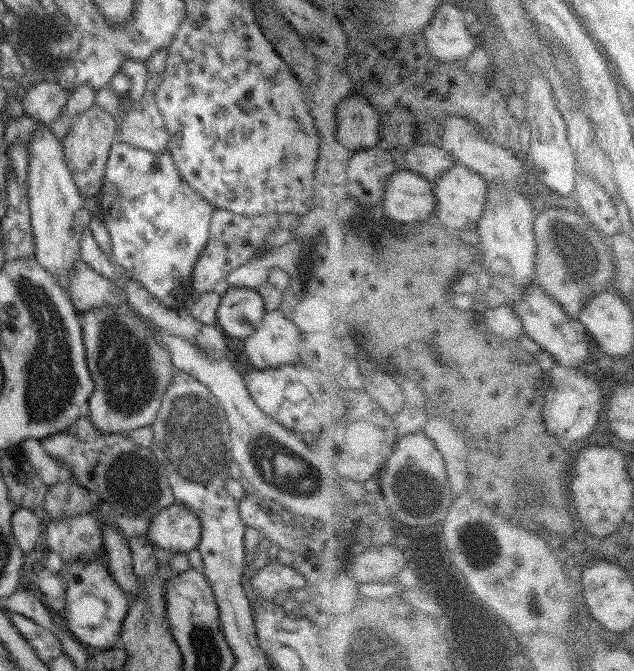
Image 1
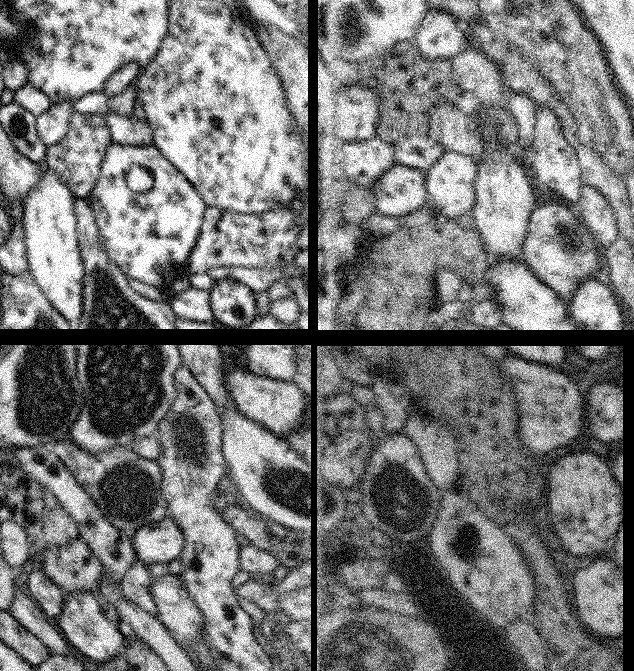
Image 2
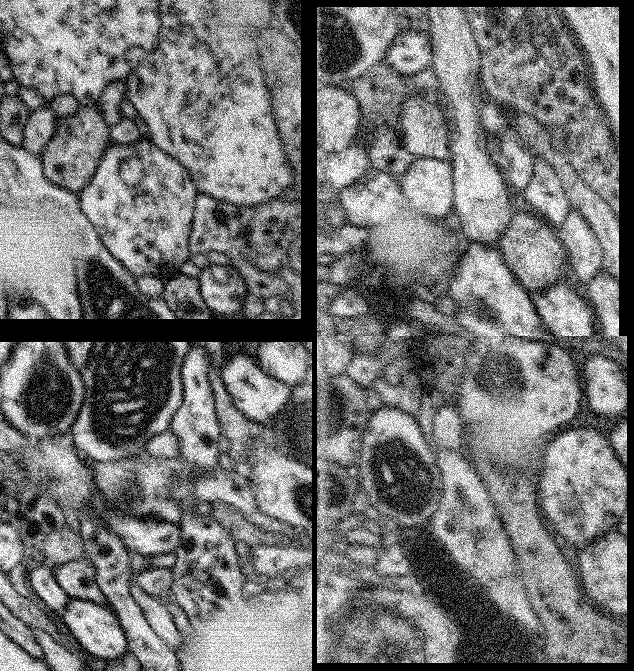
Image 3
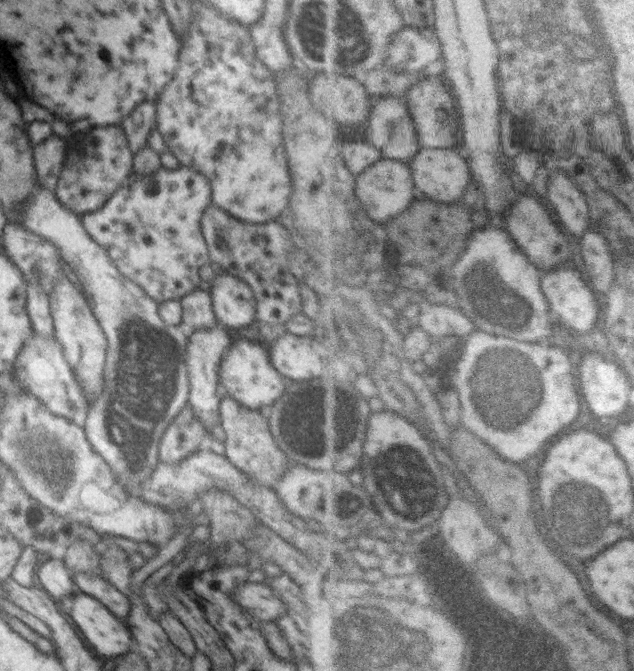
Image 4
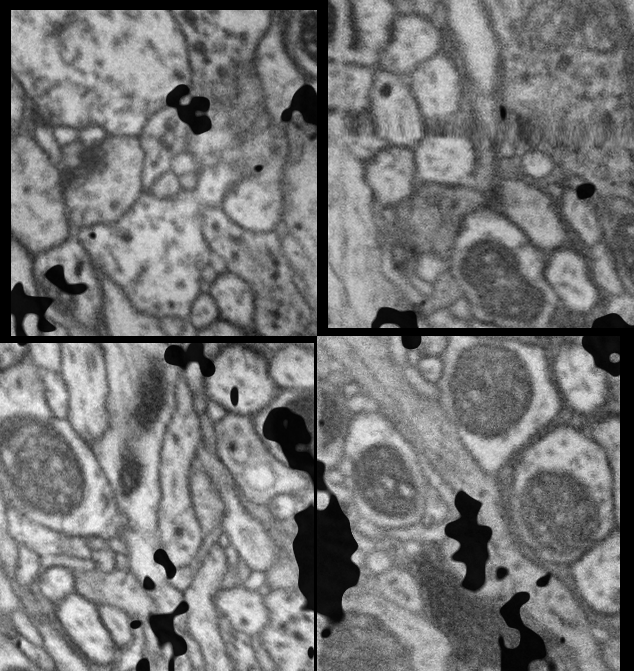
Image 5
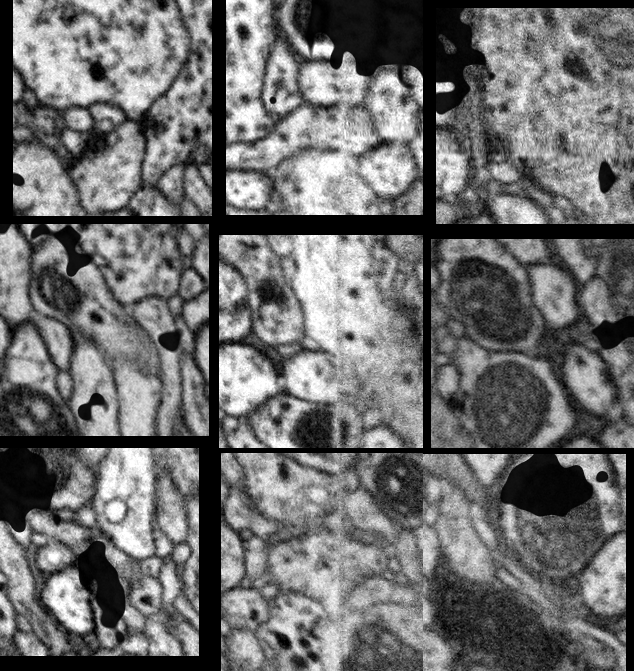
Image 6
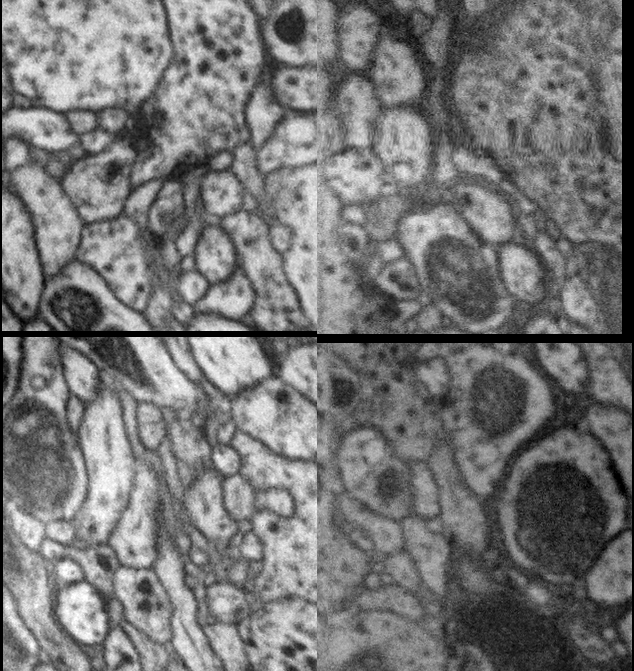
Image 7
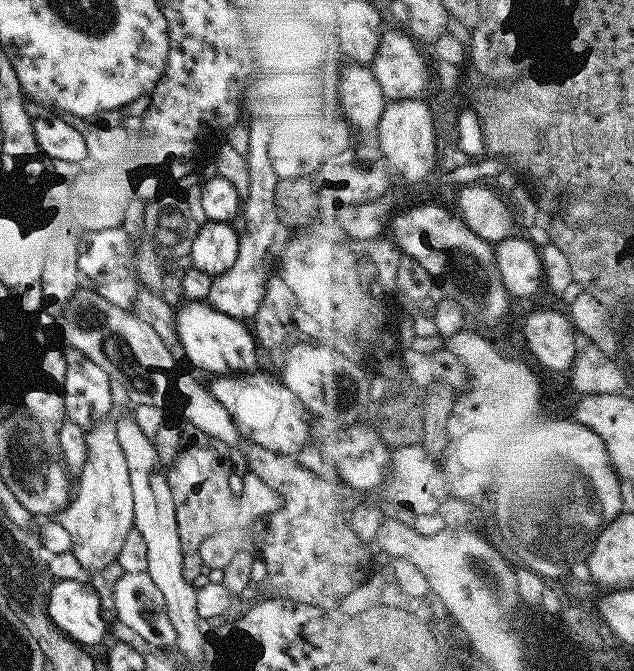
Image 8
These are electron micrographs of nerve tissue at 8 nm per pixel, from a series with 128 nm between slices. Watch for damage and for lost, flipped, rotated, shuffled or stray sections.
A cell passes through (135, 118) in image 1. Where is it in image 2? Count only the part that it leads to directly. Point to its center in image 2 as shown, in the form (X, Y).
(126, 130)

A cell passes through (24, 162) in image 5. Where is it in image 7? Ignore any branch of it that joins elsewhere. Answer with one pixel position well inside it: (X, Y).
(58, 227)

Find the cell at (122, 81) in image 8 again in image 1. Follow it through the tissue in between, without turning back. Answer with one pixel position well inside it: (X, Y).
(157, 15)

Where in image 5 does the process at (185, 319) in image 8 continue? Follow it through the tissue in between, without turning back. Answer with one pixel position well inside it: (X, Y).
(241, 381)

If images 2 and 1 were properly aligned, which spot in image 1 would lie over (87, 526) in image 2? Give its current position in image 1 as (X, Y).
(94, 517)

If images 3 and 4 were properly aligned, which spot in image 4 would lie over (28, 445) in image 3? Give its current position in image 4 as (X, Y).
(34, 439)

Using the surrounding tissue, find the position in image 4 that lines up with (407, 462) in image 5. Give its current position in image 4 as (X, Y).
(421, 462)

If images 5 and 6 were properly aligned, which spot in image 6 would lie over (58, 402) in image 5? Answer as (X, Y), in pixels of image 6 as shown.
(58, 383)

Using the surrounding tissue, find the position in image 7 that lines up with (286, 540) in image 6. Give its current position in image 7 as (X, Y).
(279, 536)

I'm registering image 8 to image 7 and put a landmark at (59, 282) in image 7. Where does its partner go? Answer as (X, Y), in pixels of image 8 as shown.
(58, 287)

